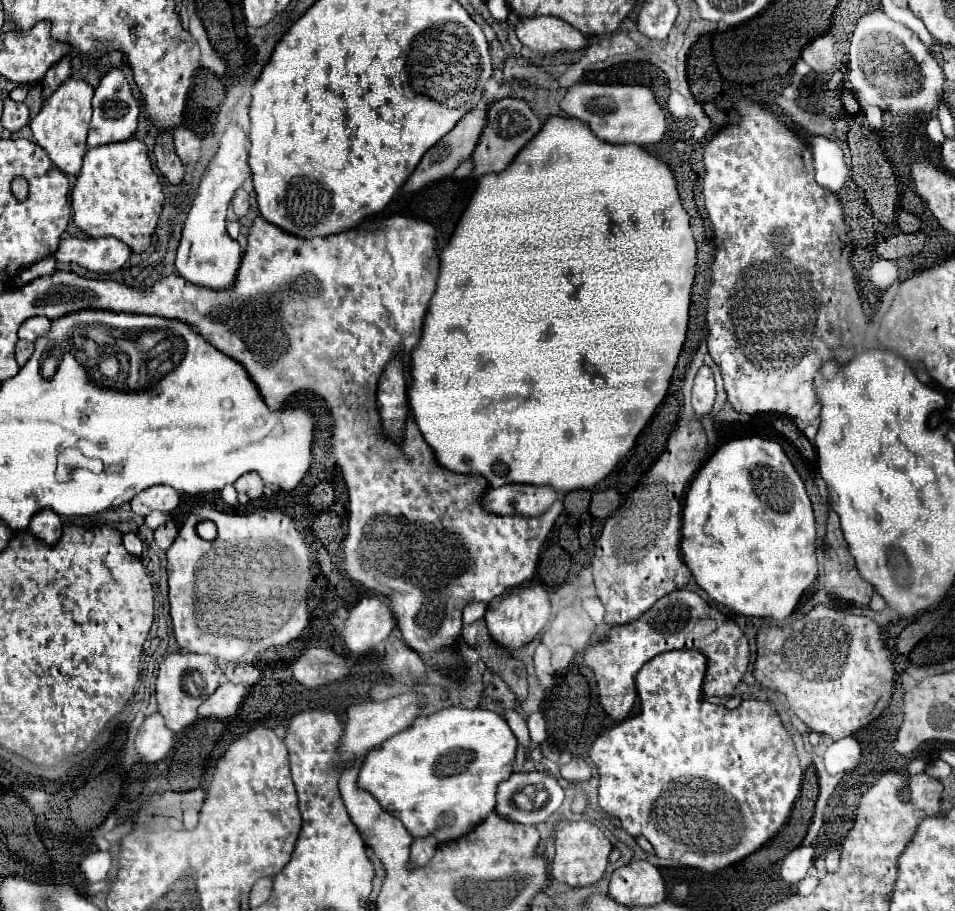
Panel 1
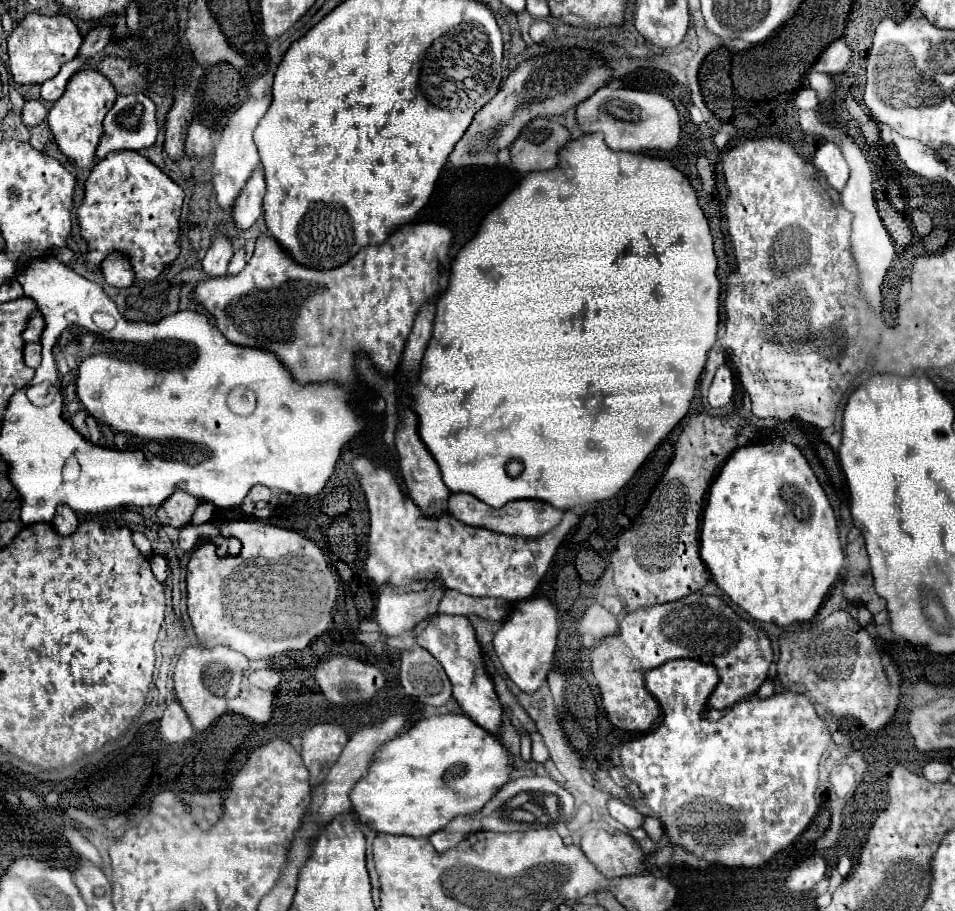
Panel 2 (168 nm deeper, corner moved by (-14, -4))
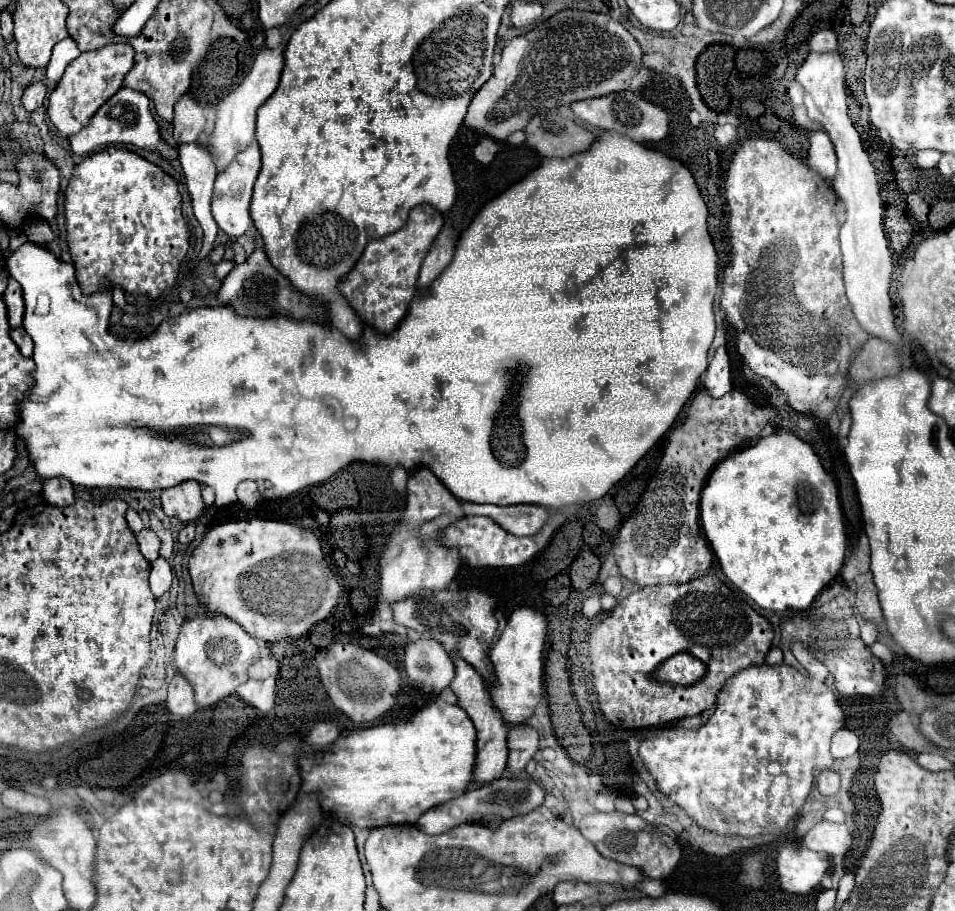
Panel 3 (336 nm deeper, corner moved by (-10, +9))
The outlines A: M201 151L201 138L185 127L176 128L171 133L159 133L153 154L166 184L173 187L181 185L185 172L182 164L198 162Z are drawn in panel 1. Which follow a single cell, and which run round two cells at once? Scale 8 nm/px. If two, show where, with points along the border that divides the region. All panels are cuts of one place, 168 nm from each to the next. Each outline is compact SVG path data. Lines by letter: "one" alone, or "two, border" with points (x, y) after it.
A: two, border (171, 133), (175, 154), (182, 163)

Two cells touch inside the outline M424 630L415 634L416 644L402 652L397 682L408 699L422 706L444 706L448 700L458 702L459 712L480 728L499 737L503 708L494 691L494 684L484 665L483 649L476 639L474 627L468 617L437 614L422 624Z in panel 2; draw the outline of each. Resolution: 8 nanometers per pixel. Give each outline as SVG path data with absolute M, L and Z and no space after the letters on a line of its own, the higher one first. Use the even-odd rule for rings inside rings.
M438 613L424 622L422 627L424 630L418 636L415 634L416 644L428 650L446 671L452 683L453 702L460 704L459 712L492 734L492 737L498 738L503 721L503 708L485 668L482 656L484 651L476 639L474 627L468 617Z
M414 644L400 657L397 682L408 699L422 706L444 706L453 700L452 683L446 671L428 650Z

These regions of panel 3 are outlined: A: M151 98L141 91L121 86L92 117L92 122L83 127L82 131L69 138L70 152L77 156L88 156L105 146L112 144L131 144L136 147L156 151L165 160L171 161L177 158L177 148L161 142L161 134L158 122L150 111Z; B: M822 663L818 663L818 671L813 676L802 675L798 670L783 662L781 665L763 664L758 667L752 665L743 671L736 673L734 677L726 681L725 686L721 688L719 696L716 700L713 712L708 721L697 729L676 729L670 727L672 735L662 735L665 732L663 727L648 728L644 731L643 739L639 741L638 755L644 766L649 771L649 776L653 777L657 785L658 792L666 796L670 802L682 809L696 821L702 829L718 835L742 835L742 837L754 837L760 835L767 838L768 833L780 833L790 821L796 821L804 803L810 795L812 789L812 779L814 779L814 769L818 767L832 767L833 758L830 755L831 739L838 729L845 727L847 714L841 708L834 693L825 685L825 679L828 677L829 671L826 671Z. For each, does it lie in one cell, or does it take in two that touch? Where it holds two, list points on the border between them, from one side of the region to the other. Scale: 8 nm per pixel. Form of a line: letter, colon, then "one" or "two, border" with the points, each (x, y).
A: one
B: one

